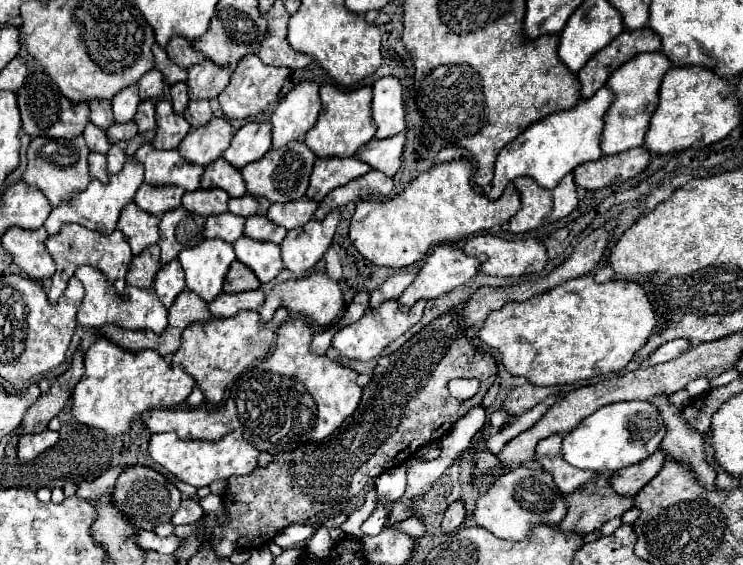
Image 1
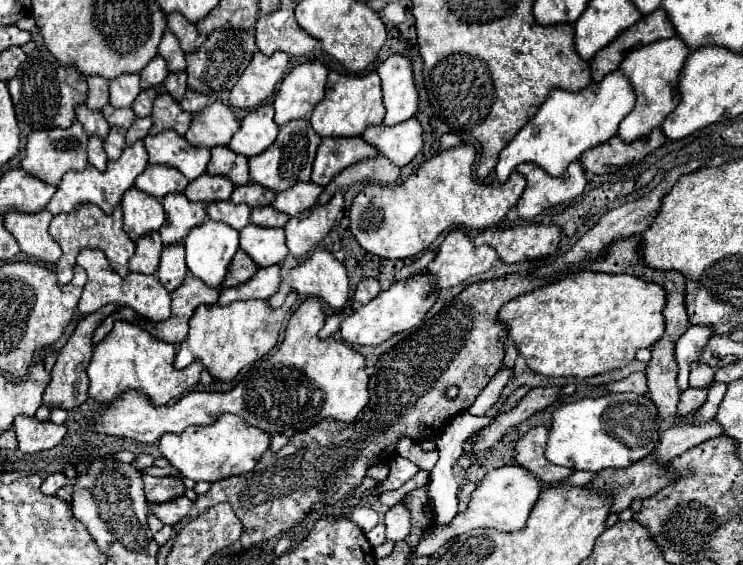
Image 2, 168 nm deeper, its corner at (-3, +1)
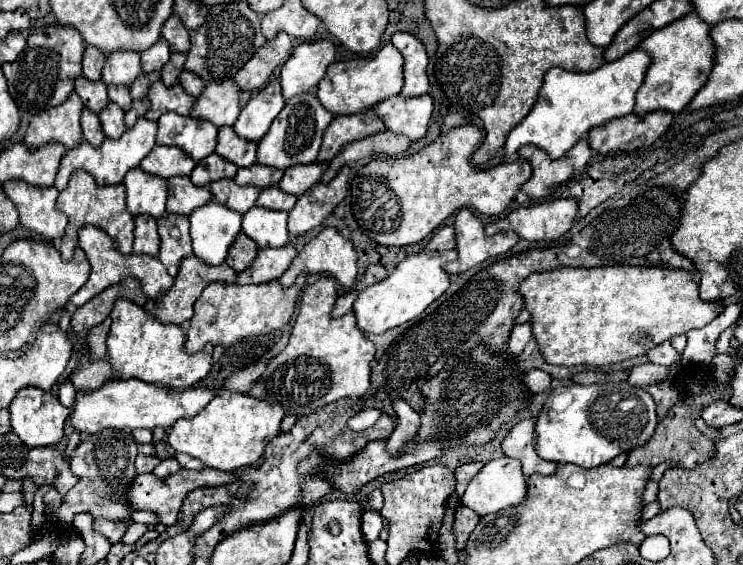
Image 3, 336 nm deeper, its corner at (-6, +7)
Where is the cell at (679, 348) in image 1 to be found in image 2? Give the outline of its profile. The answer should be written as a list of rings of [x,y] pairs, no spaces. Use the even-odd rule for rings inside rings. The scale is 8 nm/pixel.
[[[703,325],[689,327],[675,343],[675,361],[678,365],[677,385],[680,390],[689,389],[691,363],[699,359],[703,347],[707,345],[713,329]]]

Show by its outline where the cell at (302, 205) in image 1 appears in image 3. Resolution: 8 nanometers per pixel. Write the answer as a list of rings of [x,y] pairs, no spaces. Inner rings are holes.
[[[308,163],[308,165],[302,165],[302,167],[288,167],[278,185],[284,193],[302,195],[312,185],[316,185],[320,181],[324,169],[326,169],[324,163]]]

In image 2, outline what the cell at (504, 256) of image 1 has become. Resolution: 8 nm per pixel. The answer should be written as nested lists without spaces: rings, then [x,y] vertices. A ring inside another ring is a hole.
[[[539,223],[513,229],[485,229],[475,237],[475,245],[491,245],[503,263],[521,263],[527,259],[549,257],[559,247],[559,227]]]

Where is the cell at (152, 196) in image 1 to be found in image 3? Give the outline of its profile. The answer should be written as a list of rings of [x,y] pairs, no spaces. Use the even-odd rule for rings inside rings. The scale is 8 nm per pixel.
[[[156,145],[140,163],[140,167],[146,173],[152,173],[164,179],[174,175],[188,177],[194,165],[196,163],[190,161],[188,155],[180,147],[162,147],[162,145]]]

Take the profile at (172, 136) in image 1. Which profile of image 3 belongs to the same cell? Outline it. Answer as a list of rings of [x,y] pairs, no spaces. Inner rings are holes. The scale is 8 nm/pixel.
[[[162,81],[152,83],[150,91],[148,91],[148,99],[152,103],[150,111],[144,115],[150,121],[158,121],[160,115],[174,111],[178,115],[190,115],[192,105],[194,105],[194,97],[186,95],[186,91],[182,89],[180,83],[176,83],[174,87],[166,87]]]

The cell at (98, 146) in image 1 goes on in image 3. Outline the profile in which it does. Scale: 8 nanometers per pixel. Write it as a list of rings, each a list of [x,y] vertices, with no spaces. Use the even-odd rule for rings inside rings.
[[[78,77],[74,83],[76,93],[80,95],[80,99],[84,101],[84,105],[88,109],[92,109],[94,113],[102,111],[108,105],[108,93],[106,93],[106,83],[98,81],[98,83],[90,83],[86,77]]]

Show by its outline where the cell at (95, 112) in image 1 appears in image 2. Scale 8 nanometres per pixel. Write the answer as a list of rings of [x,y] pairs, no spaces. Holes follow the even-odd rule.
[[[87,77],[89,97],[85,105],[93,111],[101,111],[109,103],[109,83],[103,77]]]

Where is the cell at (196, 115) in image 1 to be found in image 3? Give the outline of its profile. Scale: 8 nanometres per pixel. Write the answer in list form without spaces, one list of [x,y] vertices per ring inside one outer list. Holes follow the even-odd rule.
[[[182,71],[180,73],[180,85],[186,89],[186,93],[190,93],[192,97],[198,97],[204,91],[204,81],[198,79],[198,75],[194,75],[192,71]]]

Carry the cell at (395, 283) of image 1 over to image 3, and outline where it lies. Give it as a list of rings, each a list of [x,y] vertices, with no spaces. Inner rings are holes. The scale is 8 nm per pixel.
[[[442,225],[436,229],[436,233],[432,235],[430,243],[426,245],[426,249],[430,251],[446,251],[446,249],[454,249],[456,247],[456,239],[454,239],[454,225]]]

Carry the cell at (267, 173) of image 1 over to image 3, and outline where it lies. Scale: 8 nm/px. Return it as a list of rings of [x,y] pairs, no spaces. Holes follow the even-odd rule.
[[[310,91],[310,95],[296,95],[294,99],[288,99],[278,119],[274,119],[270,131],[266,133],[266,139],[260,139],[258,143],[258,163],[284,171],[292,165],[306,165],[316,161],[322,133],[330,125],[330,121],[332,115],[322,107],[322,103],[318,103],[316,91]]]

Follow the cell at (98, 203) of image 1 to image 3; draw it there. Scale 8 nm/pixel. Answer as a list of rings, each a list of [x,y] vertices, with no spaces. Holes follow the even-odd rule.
[[[146,117],[138,119],[138,123],[132,129],[126,129],[120,139],[104,137],[104,141],[102,141],[100,147],[92,147],[90,143],[82,141],[78,147],[74,147],[74,151],[66,151],[64,153],[60,169],[58,169],[58,175],[56,175],[56,181],[54,181],[54,187],[58,191],[64,191],[66,185],[68,185],[68,179],[72,175],[72,169],[84,169],[84,171],[88,171],[90,175],[94,175],[94,179],[96,179],[98,185],[116,185],[116,183],[122,183],[124,175],[130,169],[138,167],[140,161],[148,155],[148,151],[152,151],[154,145],[156,145],[156,123],[148,121]]]

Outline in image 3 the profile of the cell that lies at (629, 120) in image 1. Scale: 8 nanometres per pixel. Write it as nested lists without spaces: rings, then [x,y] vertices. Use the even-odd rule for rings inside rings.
[[[688,13],[682,19],[670,23],[670,27],[662,27],[662,31],[654,31],[654,35],[646,37],[640,43],[640,49],[652,55],[652,65],[646,73],[644,83],[636,93],[636,107],[638,115],[666,109],[672,113],[680,113],[694,95],[704,87],[712,65],[714,65],[714,43],[710,39],[710,27],[698,19],[698,15]]]

